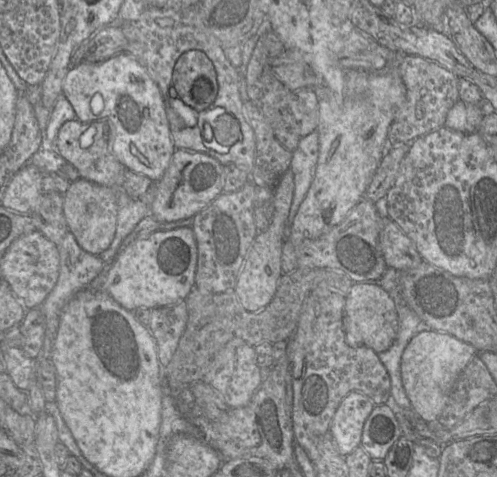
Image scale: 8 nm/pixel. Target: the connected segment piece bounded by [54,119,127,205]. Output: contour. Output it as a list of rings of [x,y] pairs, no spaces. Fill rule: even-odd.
[[[74,119],[74,120],[70,120],[70,121],[66,121],[61,128],[59,129],[58,135],[57,135],[57,139],[55,142],[55,146],[54,149],[57,150],[57,152],[59,152],[59,154],[70,164],[74,165],[75,168],[78,170],[80,178],[82,179],[86,179],[89,180],[93,183],[99,184],[99,185],[103,185],[103,186],[107,186],[109,188],[111,188],[114,192],[115,195],[118,199],[118,205],[119,205],[119,195],[121,193],[125,193],[125,191],[122,188],[122,184],[123,184],[123,179],[124,179],[124,173],[127,170],[127,168],[118,161],[118,159],[115,157],[115,155],[113,154],[113,150],[112,150],[112,143],[114,140],[114,136],[115,136],[115,130],[114,127],[111,123],[106,122],[106,121],[94,121],[94,122],[82,122],[78,119]]]

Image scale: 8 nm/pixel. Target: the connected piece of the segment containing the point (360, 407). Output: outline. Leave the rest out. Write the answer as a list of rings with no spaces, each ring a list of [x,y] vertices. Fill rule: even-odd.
[[[350,392],[341,401],[330,425],[339,453],[346,457],[361,445],[364,424],[375,404],[361,392]]]

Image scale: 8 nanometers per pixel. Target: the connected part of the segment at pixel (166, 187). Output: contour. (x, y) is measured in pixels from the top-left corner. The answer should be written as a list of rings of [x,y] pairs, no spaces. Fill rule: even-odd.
[[[176,149],[163,177],[157,182],[157,194],[150,205],[151,215],[160,223],[170,223],[194,217],[223,193],[223,170],[223,164],[205,153]]]

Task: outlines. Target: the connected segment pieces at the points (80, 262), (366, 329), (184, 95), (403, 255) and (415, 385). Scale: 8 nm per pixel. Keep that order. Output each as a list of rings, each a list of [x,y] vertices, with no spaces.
[[[70,230],[66,232],[63,240],[57,247],[60,256],[60,269],[57,283],[42,305],[36,307],[40,308],[45,316],[46,330],[42,354],[46,359],[51,359],[60,319],[66,305],[78,292],[85,289],[89,283],[99,275],[105,265],[99,255],[93,255],[83,250]]]
[[[354,283],[344,307],[343,326],[346,343],[353,348],[365,346],[377,354],[390,348],[396,339],[399,322],[395,303],[378,283]]]
[[[196,49],[186,51],[178,58],[171,83],[178,97],[198,112],[207,109],[218,92],[213,63],[204,52]]]
[[[389,217],[383,219],[380,243],[387,267],[403,272],[423,261],[412,240]]]
[[[434,330],[422,331],[409,342],[402,354],[401,378],[412,409],[422,420],[437,423],[455,382],[477,353],[472,345]]]

